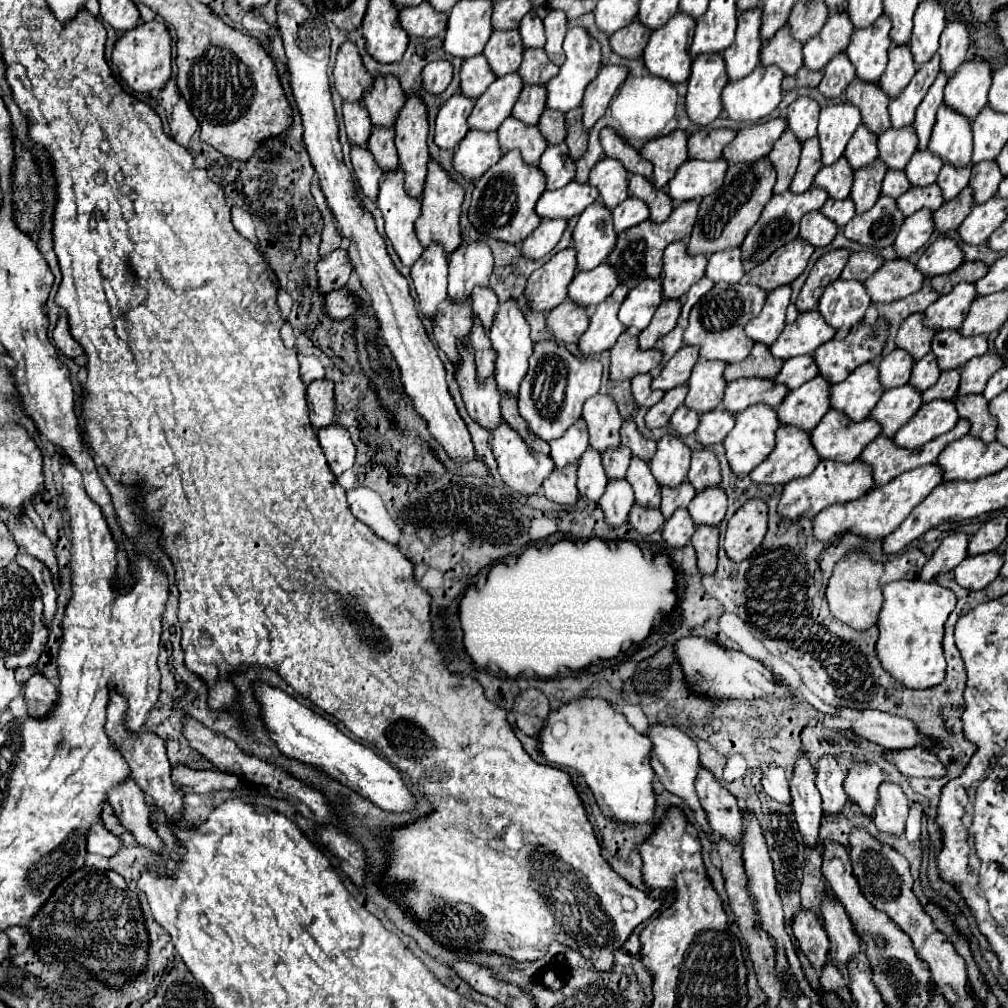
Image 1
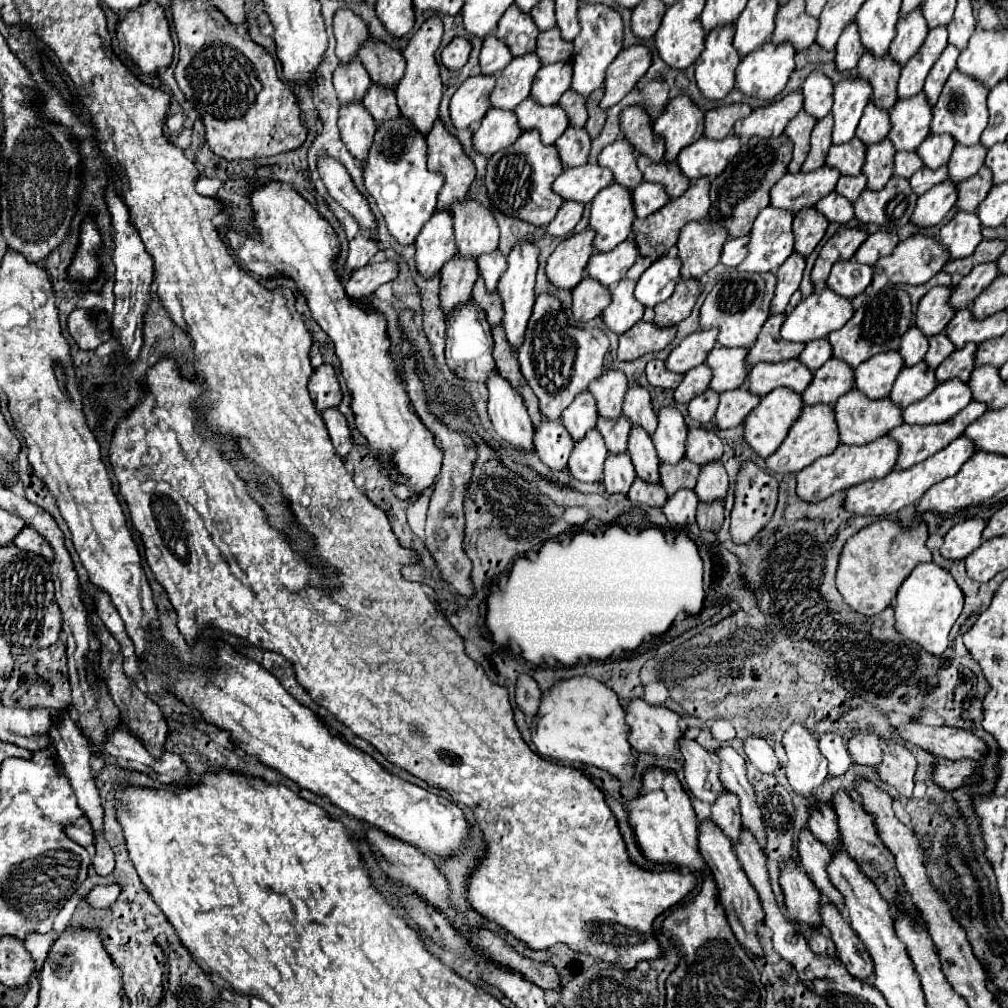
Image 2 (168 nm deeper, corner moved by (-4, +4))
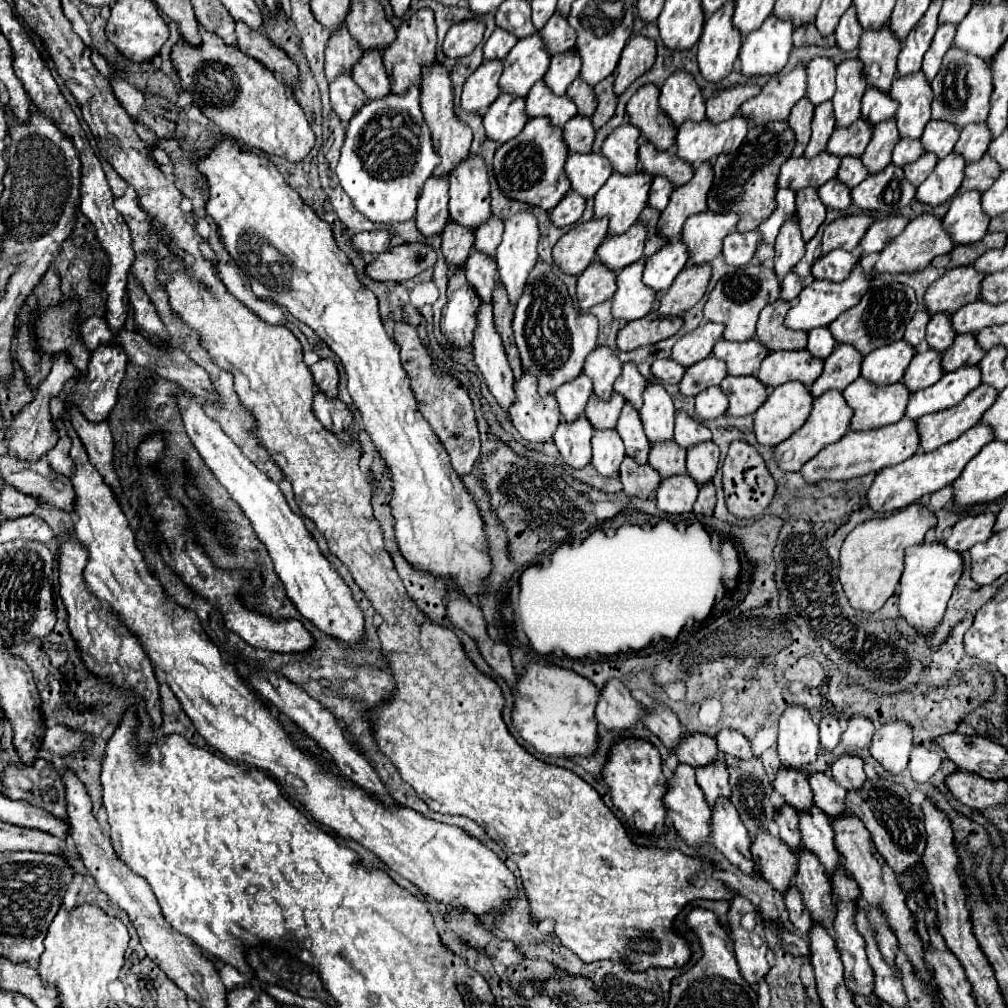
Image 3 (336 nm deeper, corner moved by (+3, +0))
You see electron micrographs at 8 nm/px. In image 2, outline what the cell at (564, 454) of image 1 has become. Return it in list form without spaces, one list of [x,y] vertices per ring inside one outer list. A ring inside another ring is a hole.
[[[585,391],[585,395],[577,395],[577,399],[561,415],[561,423],[573,441],[581,441],[585,433],[597,425],[597,407],[593,403],[593,395],[589,395],[589,391]]]

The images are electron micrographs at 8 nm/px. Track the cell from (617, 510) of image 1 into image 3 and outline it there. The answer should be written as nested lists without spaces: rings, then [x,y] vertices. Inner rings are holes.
[[[596,429],[592,437],[592,465],[604,477],[616,475],[624,459],[624,443],[616,429]]]

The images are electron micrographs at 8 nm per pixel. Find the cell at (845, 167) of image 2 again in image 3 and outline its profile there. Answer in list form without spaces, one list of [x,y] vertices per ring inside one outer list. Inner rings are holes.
[[[860,117],[850,127],[836,127],[828,141],[826,151],[838,157],[846,157],[846,155],[860,157],[870,139],[872,139],[872,125]]]

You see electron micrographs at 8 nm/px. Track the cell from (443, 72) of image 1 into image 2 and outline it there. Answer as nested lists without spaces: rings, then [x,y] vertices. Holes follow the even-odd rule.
[[[455,37],[443,51],[441,51],[441,63],[451,69],[451,71],[457,71],[461,69],[467,59],[469,59],[469,53],[471,53],[471,45],[467,39],[463,37]]]

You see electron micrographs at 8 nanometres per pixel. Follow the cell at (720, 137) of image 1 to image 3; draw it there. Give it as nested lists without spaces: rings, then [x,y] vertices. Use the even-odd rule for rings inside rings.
[[[732,85],[728,89],[720,89],[706,101],[706,117],[712,123],[730,119],[736,115],[740,105],[746,99],[758,95],[758,91],[760,91],[758,85]]]

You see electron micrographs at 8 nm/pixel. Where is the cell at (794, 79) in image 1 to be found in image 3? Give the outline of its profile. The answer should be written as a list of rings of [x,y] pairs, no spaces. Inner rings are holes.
[[[814,23],[800,25],[800,27],[796,27],[796,31],[794,31],[794,45],[796,45],[796,47],[800,47],[800,45],[822,45],[822,47],[826,47],[826,45],[830,45],[830,43],[832,43],[832,45],[836,43],[834,35],[822,37],[822,35],[818,33],[818,29],[816,29]]]

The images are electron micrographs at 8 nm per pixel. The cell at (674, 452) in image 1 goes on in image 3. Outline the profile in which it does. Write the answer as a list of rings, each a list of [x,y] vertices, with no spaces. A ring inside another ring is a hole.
[[[648,383],[644,389],[644,405],[640,409],[640,419],[644,423],[644,431],[650,443],[672,439],[674,413],[676,407],[662,383]]]

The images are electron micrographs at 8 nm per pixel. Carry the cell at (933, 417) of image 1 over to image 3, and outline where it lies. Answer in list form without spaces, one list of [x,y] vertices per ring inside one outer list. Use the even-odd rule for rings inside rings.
[[[964,365],[956,371],[944,373],[932,387],[920,389],[910,395],[906,417],[920,419],[922,415],[942,411],[958,405],[966,393],[974,391],[982,383],[982,371],[978,365]]]

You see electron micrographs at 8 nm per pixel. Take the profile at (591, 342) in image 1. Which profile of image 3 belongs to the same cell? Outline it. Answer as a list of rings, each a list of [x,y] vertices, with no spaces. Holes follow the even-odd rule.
[[[632,263],[618,273],[618,291],[612,297],[614,319],[634,321],[650,313],[656,293],[642,281],[644,263]]]

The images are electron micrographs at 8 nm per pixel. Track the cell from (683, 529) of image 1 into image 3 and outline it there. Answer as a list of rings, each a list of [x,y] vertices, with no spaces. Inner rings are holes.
[[[672,475],[668,479],[662,479],[656,489],[658,509],[666,513],[692,511],[696,495],[698,483],[690,475]]]

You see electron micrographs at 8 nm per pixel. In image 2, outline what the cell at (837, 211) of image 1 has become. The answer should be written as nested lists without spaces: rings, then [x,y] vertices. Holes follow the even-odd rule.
[[[859,175],[857,179],[845,179],[845,177],[841,177],[839,183],[837,183],[837,187],[835,187],[835,191],[839,195],[843,195],[849,203],[855,203],[857,197],[865,191],[865,177],[863,175]]]

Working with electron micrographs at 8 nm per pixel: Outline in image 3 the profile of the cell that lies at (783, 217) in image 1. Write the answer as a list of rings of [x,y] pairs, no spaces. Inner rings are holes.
[[[822,151],[820,155],[806,159],[806,157],[790,157],[780,167],[778,187],[786,187],[792,191],[800,191],[802,187],[822,187],[828,179],[836,177],[840,159],[836,155],[830,155],[828,151]]]

